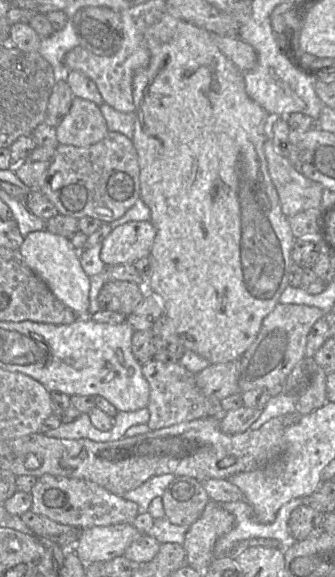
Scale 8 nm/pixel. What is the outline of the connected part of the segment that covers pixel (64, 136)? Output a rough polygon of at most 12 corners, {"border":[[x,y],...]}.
{"border":[[74,97],[59,144],[88,147],[107,134],[99,107]]}

